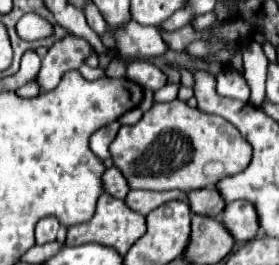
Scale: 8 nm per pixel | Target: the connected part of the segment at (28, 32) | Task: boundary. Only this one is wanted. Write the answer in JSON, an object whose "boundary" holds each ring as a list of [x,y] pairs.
{"boundary":[[[22,17],[16,25],[16,31],[24,41],[34,41],[52,35],[54,27],[46,19],[38,19],[38,23],[32,23],[32,27],[28,27],[28,23],[24,25],[24,17]]]}

